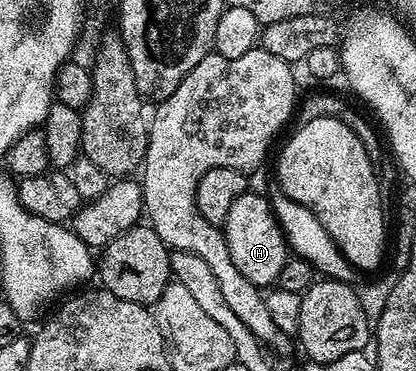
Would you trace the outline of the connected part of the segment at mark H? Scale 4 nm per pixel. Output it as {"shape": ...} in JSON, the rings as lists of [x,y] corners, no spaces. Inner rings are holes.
{"shape":[[[247,192],[241,194],[232,208],[229,209],[224,233],[228,244],[228,252],[232,252],[232,264],[236,264],[236,268],[240,268],[240,273],[244,275],[244,280],[252,280],[252,284],[256,284],[260,288],[273,287],[279,281],[281,270],[286,266],[288,259],[288,247],[286,238],[282,234],[281,226],[274,217],[270,199],[265,193],[253,194],[253,192]]]}

